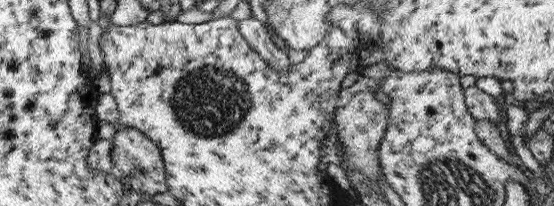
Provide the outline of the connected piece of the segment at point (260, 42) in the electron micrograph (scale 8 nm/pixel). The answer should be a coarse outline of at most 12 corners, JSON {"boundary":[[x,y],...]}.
{"boundary":[[252,18],[239,21],[249,47],[278,73],[289,67],[288,56]]}

